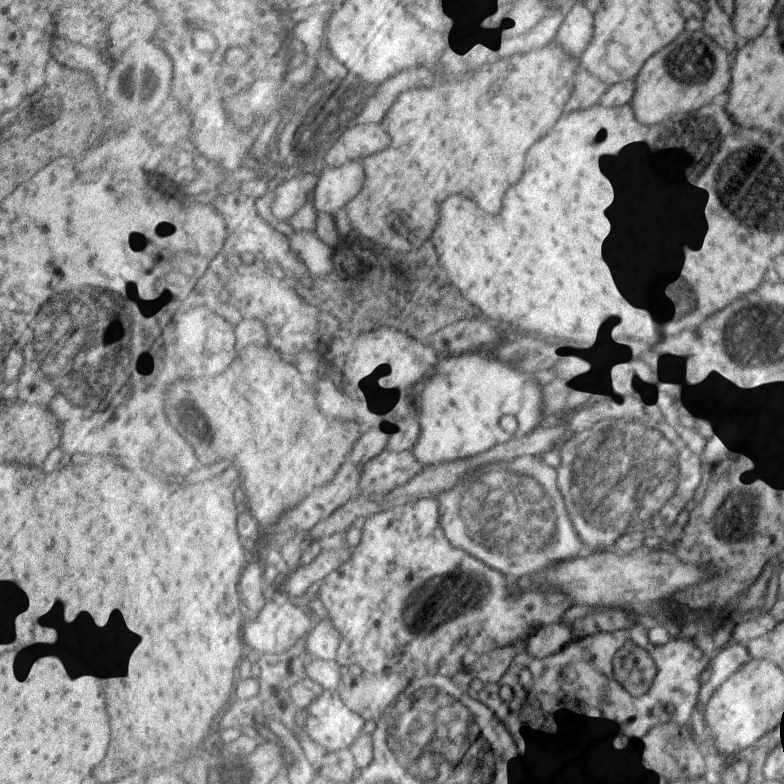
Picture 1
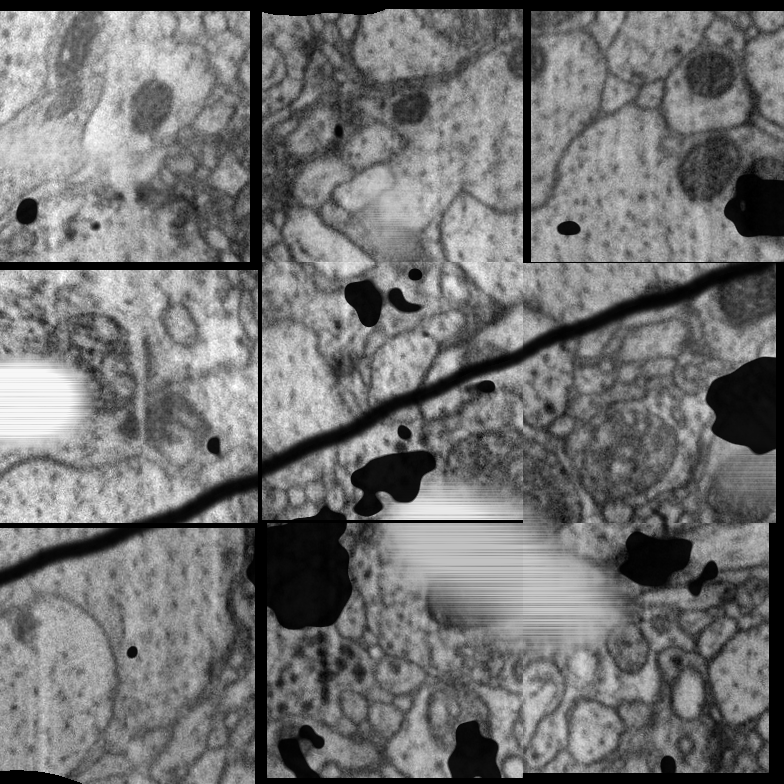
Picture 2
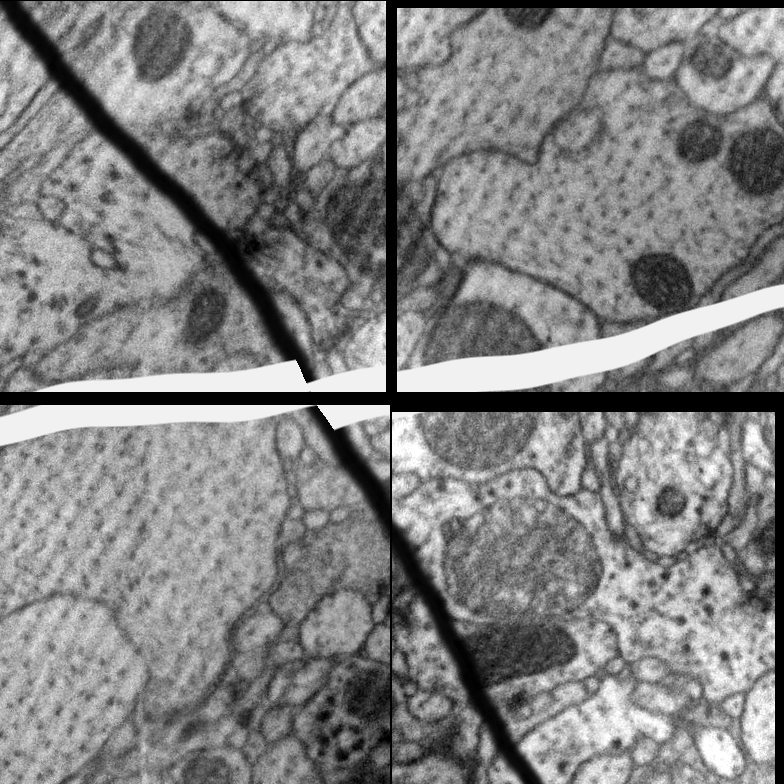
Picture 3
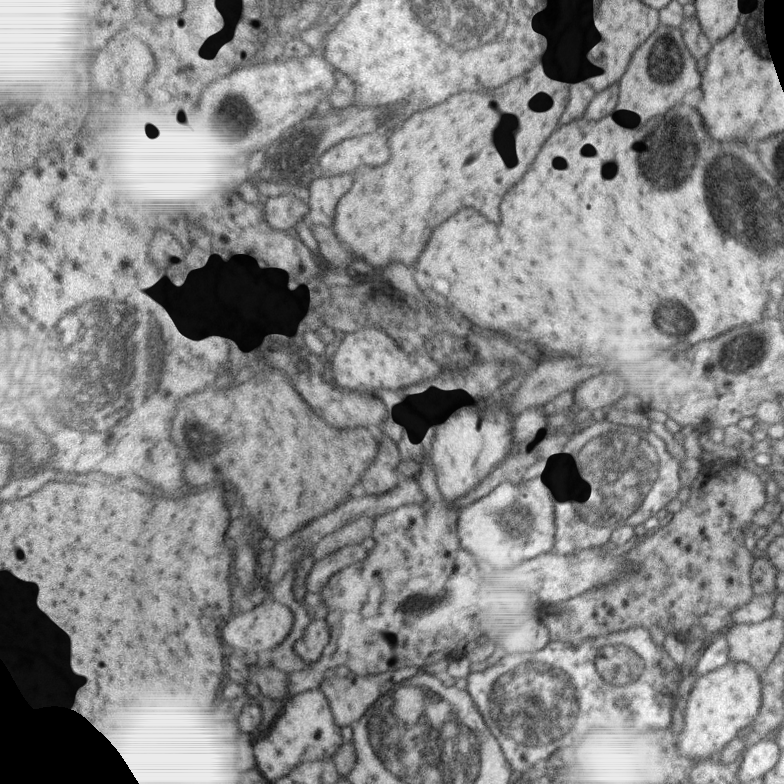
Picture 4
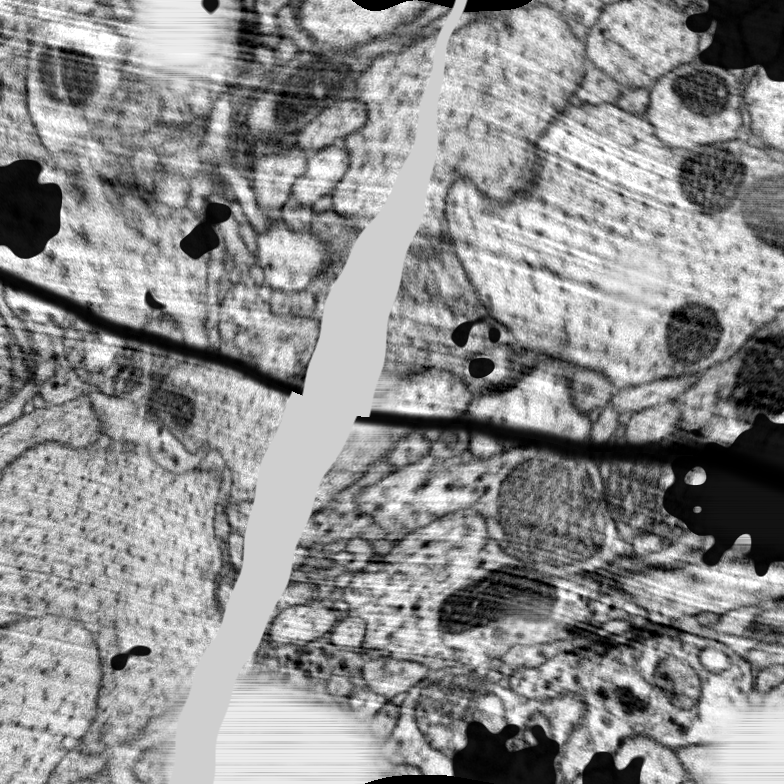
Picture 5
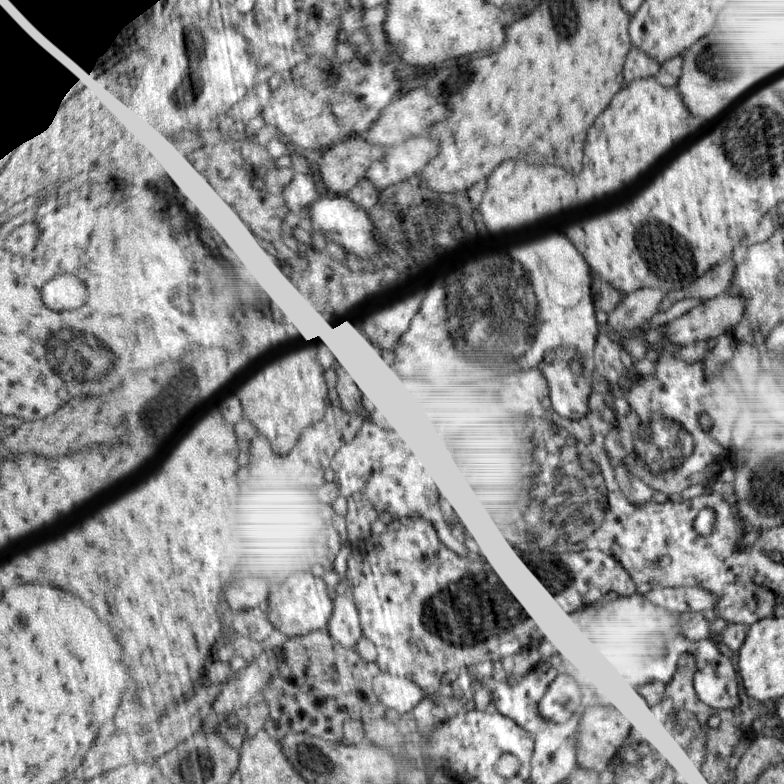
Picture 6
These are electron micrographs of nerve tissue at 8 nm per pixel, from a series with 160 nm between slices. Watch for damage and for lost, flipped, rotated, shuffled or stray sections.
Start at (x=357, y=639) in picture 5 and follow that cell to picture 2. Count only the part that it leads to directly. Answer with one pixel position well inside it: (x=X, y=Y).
(x=351, y=617)

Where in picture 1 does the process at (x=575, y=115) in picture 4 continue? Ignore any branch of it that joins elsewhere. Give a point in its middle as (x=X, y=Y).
(x=590, y=91)

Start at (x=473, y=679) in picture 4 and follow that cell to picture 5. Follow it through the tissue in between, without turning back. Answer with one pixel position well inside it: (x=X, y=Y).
(x=625, y=699)

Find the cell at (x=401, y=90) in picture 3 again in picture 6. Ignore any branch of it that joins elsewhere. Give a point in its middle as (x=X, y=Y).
(x=408, y=117)

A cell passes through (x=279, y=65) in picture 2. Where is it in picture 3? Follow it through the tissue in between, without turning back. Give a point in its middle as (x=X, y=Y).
(x=299, y=83)

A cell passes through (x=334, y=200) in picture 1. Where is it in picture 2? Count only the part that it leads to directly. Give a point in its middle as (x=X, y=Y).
(x=367, y=186)

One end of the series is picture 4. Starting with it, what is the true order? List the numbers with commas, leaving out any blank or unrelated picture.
4, 1, 5, 2, 6, 3

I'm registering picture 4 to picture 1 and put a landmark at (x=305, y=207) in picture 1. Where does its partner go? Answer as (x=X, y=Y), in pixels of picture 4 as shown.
(x=304, y=206)

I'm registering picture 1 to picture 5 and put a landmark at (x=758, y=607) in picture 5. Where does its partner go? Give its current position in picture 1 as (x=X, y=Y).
(x=736, y=591)

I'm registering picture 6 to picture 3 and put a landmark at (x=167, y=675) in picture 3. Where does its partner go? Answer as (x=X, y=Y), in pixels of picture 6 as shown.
(x=151, y=653)

